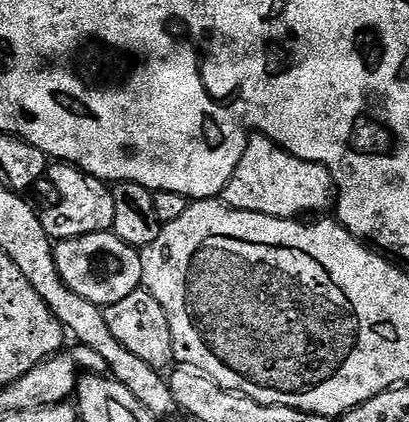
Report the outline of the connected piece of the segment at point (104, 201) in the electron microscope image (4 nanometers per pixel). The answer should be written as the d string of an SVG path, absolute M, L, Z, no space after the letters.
M69 164L51 165L48 170L48 182L54 185L54 190L58 193L58 203L41 211L44 232L48 232L51 240L79 238L113 231L116 204L113 189L107 183Z

